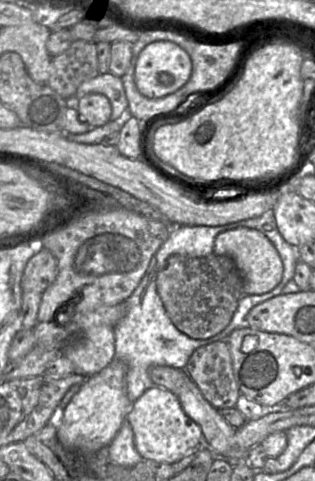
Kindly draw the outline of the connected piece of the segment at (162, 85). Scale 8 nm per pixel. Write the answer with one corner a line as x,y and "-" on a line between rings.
155,41
140,52
134,81
143,96
156,99
184,86
191,72
192,61
183,48
171,41

